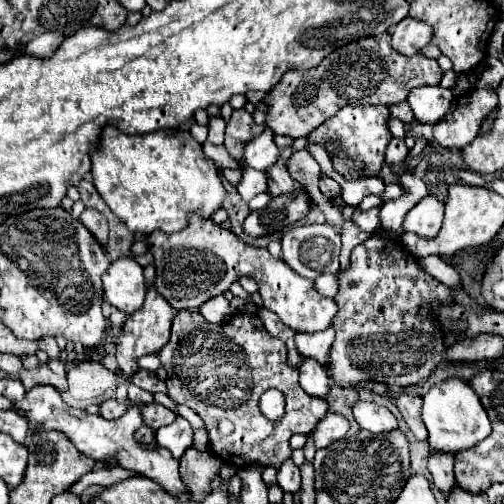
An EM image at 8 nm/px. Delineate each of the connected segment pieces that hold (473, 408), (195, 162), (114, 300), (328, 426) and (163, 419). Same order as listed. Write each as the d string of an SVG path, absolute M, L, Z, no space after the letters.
M448 378L430 388L428 394L424 394L424 406L422 406L422 418L428 428L428 442L430 452L452 452L470 448L484 440L490 434L490 420L480 404L480 398L472 390L472 386L460 378Z
M108 124L102 128L98 142L90 150L90 158L98 194L130 232L178 232L186 226L188 212L210 218L222 206L226 194L214 162L206 158L202 144L186 130L162 128L128 136Z
M122 256L114 260L110 268L102 274L104 296L114 308L126 314L132 314L142 308L146 294L142 270L144 268L134 258Z
M328 412L316 426L314 434L314 444L316 448L326 448L336 440L342 440L350 430L350 422L348 418L344 418L342 414L336 412Z
M156 402L142 406L140 412L142 412L144 424L150 426L152 430L158 430L162 426L168 426L168 424L172 424L176 420L176 416L168 408L164 408L162 404L156 404Z

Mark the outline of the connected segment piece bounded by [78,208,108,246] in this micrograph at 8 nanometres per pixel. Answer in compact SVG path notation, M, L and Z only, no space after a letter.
M86 208L86 210L80 214L78 220L92 232L92 236L98 240L98 244L106 246L106 240L108 240L108 222L106 222L106 218L104 218L98 210Z

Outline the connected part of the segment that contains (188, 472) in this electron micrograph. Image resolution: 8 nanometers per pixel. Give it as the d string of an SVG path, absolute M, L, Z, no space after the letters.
M194 446L180 460L182 478L196 502L202 502L210 494L210 480L218 474L222 462L212 452L198 452Z

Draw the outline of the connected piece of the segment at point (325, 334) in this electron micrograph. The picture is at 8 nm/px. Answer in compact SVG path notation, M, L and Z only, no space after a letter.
M326 328L320 332L296 332L294 340L296 340L296 348L304 354L304 356L312 356L316 358L322 366L326 364L326 352L330 350L332 342L334 342L334 328Z

